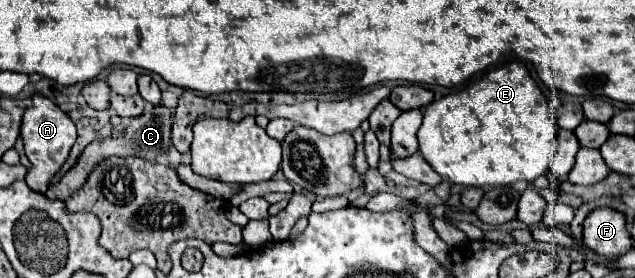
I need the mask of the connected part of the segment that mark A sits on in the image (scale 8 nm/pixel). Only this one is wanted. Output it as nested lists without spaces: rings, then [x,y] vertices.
[[[33,94],[31,106],[23,114],[21,138],[23,138],[23,144],[25,144],[25,154],[27,154],[27,158],[33,164],[33,168],[27,172],[25,181],[35,192],[45,194],[53,178],[53,174],[61,168],[61,164],[69,156],[71,146],[75,144],[75,138],[77,138],[75,124],[73,124],[73,120],[55,102],[51,102],[45,96]]]

